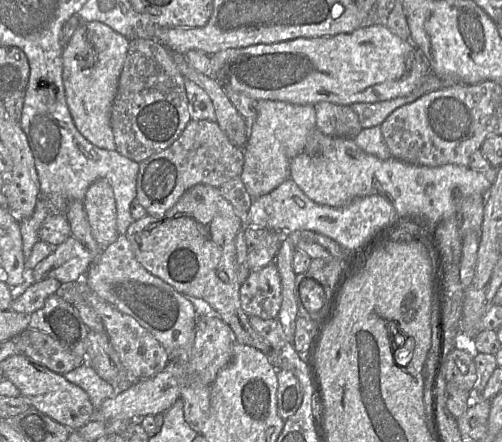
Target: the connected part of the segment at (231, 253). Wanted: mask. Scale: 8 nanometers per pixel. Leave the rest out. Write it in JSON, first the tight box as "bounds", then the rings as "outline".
{"bounds":[126,184,272,356],"outline":[[[198,184],[186,191],[163,216],[146,215],[133,221],[127,229],[126,237],[136,260],[145,270],[171,286],[178,293],[207,302],[215,314],[218,314],[231,328],[236,342],[252,346],[270,356],[272,350],[269,343],[252,327],[249,316],[241,308],[234,242],[239,230],[244,229],[245,226],[243,217],[237,215],[231,203],[221,195],[219,187]]]}

